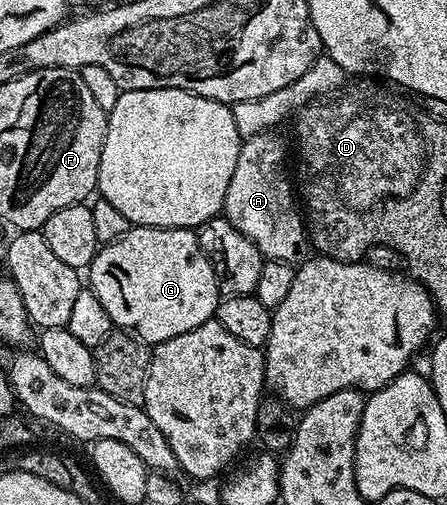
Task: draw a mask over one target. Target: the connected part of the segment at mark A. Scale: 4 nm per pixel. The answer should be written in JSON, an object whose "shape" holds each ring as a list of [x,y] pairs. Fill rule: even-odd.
{"shape":[[[272,129],[260,131],[241,142],[238,165],[234,165],[234,177],[230,177],[230,189],[226,189],[222,215],[254,241],[265,259],[292,263],[301,258],[304,243],[306,247],[306,219],[298,202],[294,179],[292,183],[288,176],[289,144],[287,147],[283,137],[276,133]]]}

